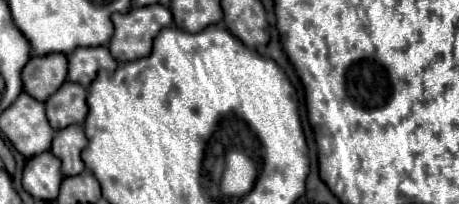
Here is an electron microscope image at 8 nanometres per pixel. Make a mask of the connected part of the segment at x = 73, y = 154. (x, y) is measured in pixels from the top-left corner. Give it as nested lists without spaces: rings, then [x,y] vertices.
[[[69,125],[61,131],[57,131],[51,151],[61,159],[61,171],[63,175],[77,175],[81,173],[83,161],[81,151],[87,147],[87,137],[83,133],[81,125]]]

